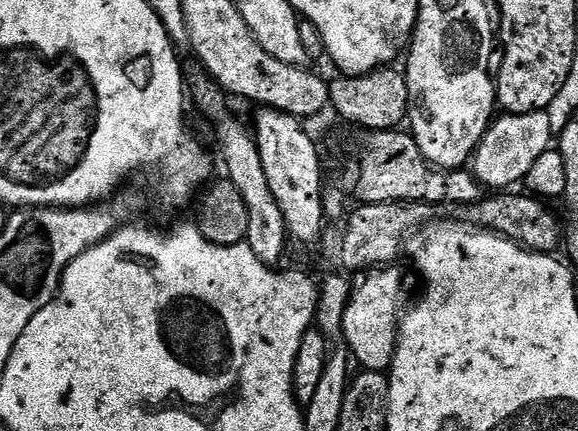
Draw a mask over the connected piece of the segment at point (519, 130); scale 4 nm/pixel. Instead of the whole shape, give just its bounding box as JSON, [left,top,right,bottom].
[471,112,555,191]

